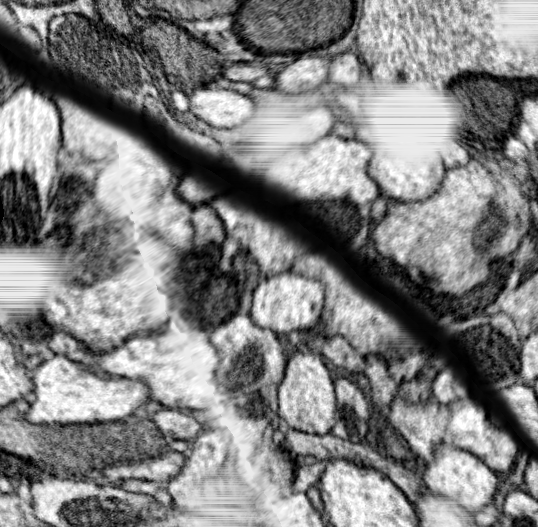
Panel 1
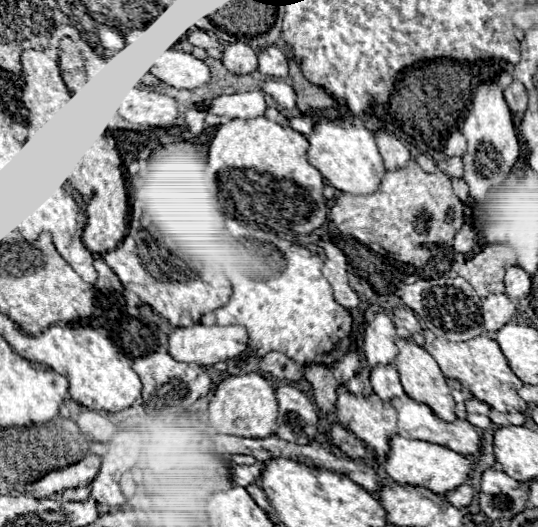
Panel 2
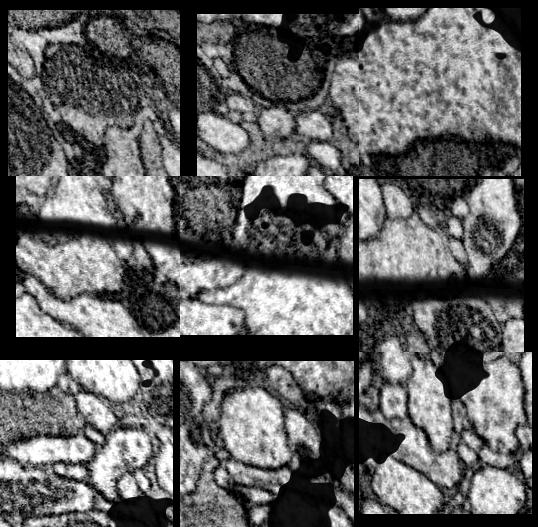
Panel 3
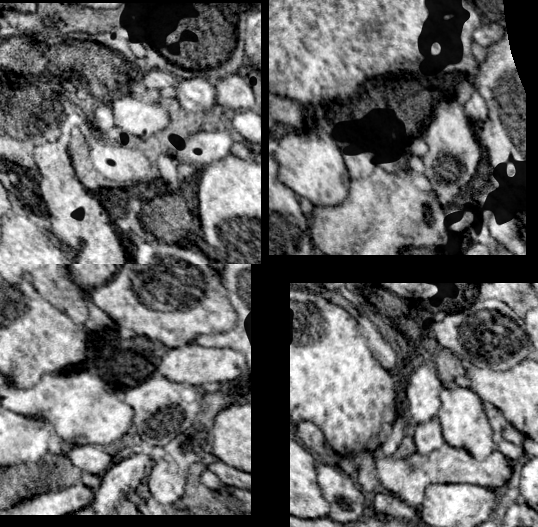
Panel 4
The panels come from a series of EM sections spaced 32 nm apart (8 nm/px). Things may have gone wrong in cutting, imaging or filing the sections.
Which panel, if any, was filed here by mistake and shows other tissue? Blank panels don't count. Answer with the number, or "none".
none

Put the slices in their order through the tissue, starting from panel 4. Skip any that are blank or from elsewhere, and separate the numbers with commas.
4, 3, 2, 1

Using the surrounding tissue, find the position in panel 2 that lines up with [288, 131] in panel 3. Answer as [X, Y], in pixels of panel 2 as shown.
[247, 68]

